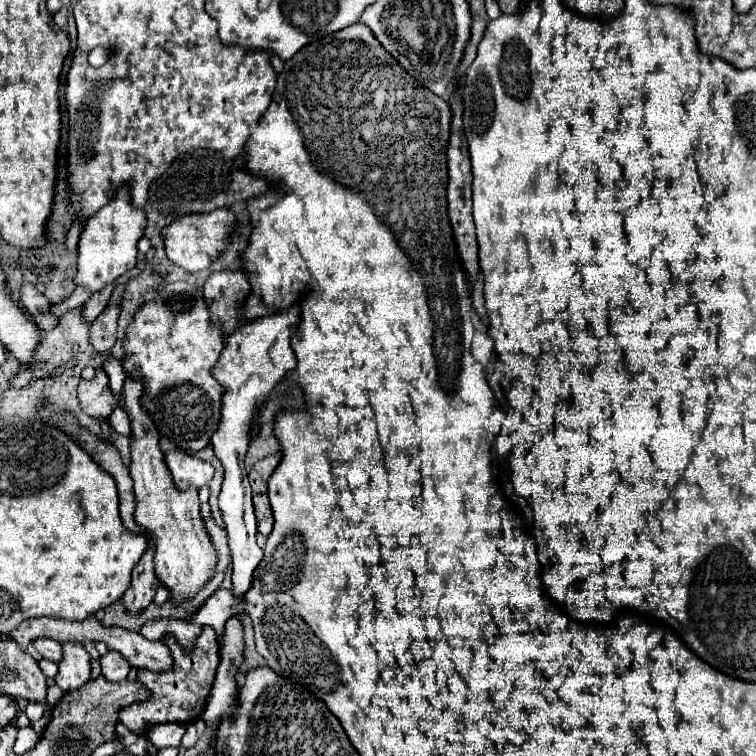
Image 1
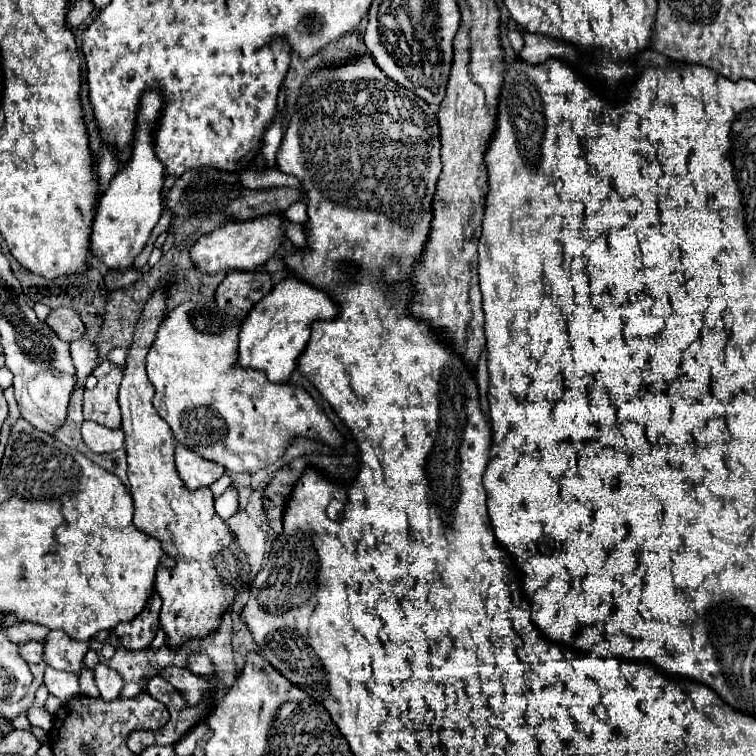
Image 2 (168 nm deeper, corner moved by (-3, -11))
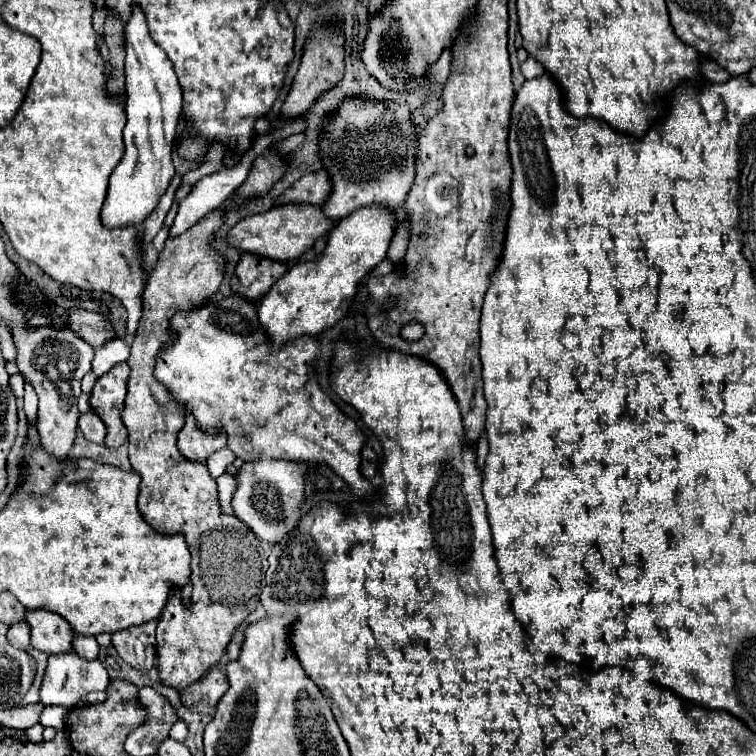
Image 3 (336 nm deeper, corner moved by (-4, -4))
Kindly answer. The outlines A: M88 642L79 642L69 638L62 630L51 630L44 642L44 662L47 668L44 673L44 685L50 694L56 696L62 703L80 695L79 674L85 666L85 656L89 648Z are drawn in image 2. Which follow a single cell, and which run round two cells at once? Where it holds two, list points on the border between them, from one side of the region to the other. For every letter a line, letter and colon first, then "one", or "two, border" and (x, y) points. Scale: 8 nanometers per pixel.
A: two, border (48, 667), (72, 671), (78, 675)

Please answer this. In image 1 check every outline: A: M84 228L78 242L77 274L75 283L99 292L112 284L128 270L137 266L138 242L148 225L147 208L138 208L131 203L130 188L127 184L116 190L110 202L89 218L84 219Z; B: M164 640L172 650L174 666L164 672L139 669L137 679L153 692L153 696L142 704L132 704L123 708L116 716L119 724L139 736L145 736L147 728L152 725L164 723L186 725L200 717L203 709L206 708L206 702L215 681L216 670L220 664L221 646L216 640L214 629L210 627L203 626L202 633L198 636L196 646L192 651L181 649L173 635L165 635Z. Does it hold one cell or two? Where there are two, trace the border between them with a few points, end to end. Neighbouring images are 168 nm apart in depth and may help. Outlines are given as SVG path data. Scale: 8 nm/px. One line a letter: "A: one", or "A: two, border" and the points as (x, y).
A: one
B: one

